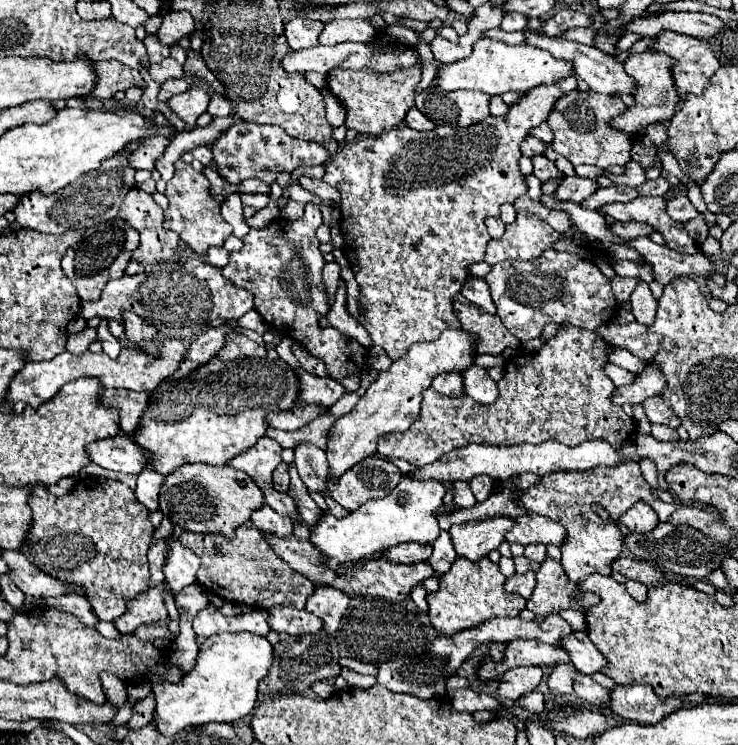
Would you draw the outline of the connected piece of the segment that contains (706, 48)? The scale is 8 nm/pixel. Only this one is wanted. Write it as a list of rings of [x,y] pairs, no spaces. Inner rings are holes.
[[[670,30],[660,32],[648,50],[662,50],[662,54],[676,60],[672,66],[672,78],[682,94],[702,94],[712,74],[720,68],[720,62],[706,40]]]

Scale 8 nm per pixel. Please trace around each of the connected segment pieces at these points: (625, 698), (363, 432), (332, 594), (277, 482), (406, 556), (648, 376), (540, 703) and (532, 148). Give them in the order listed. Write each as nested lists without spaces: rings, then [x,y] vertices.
[[[648,684],[616,686],[610,690],[608,696],[610,712],[638,724],[656,724],[682,706],[678,696],[672,696],[662,702],[660,698],[656,698],[652,686]]]
[[[444,330],[434,342],[418,342],[400,360],[394,360],[386,372],[380,372],[376,382],[360,396],[358,404],[346,416],[336,420],[328,434],[328,466],[330,478],[340,478],[350,466],[366,456],[372,456],[380,436],[388,432],[404,432],[418,418],[422,392],[430,388],[436,374],[464,372],[476,358],[476,334],[464,330]]]
[[[318,586],[306,602],[306,612],[318,616],[324,622],[327,635],[334,636],[340,626],[342,614],[348,608],[348,602],[350,598],[344,592],[332,590],[330,586]]]
[[[280,464],[276,470],[274,470],[274,474],[272,474],[272,486],[278,490],[278,492],[286,493],[290,486],[290,476],[289,476],[289,465]]]
[[[404,542],[400,546],[392,546],[384,552],[384,558],[390,562],[426,562],[432,556],[432,544],[420,544],[420,542]]]
[[[648,362],[646,370],[642,370],[636,376],[634,384],[628,384],[628,386],[622,386],[622,388],[614,390],[612,402],[618,404],[618,406],[622,406],[626,402],[640,404],[640,402],[644,402],[650,396],[662,394],[666,390],[666,386],[668,386],[668,382],[666,382],[666,376],[662,374],[660,366],[656,362],[652,362],[652,364]]]
[[[532,692],[524,698],[520,698],[520,706],[534,712],[534,714],[540,714],[544,710],[544,696],[540,692]]]
[[[526,136],[524,142],[520,144],[520,150],[524,156],[536,156],[536,154],[544,154],[544,148],[546,144],[538,138],[532,138],[532,136]]]

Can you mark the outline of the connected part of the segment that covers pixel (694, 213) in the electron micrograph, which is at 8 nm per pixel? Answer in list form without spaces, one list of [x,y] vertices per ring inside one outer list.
[[[676,194],[676,196],[668,198],[666,200],[666,212],[668,212],[670,218],[674,218],[680,224],[684,224],[684,222],[700,216],[700,212],[692,206],[692,202],[688,200],[686,194]]]

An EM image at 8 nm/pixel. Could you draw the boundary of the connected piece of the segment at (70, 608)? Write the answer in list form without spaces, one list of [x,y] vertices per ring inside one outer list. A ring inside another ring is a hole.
[[[66,592],[64,596],[48,598],[48,608],[58,608],[64,612],[70,612],[70,614],[78,616],[80,622],[84,622],[90,628],[98,622],[98,618],[92,614],[92,608],[88,606],[88,600],[84,596],[80,596],[78,592]]]

